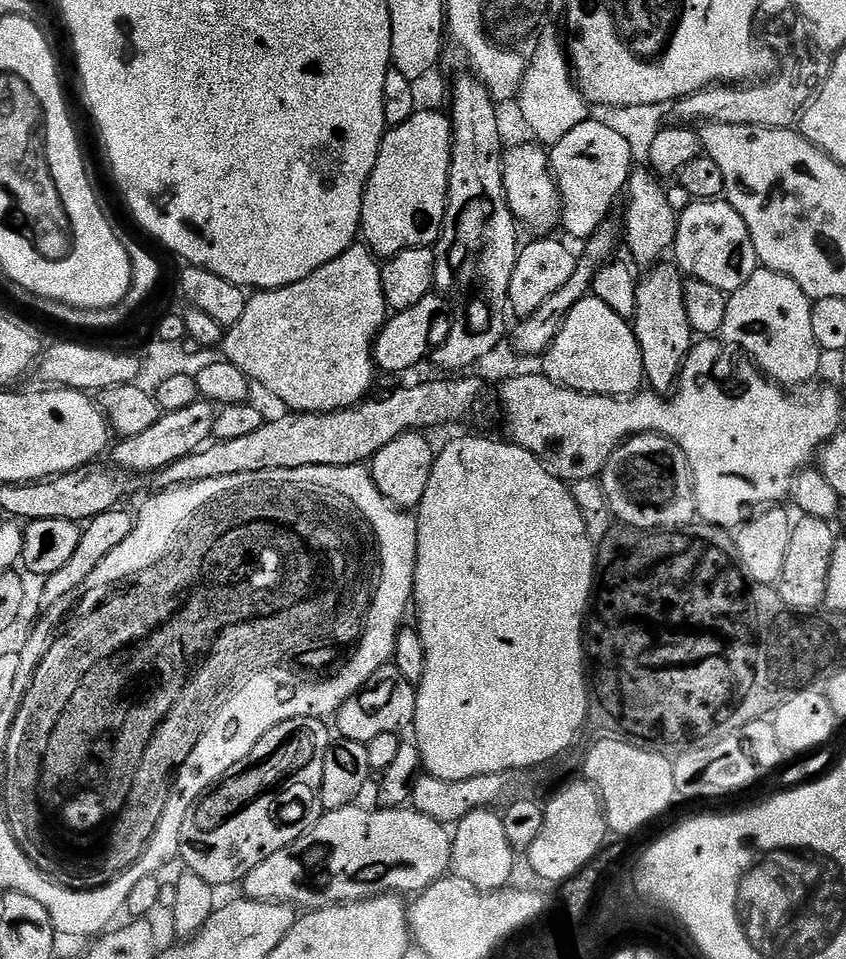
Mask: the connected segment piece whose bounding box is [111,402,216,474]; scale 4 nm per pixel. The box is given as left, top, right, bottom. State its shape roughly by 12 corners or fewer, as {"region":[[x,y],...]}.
{"region":[[208,402],[161,415],[123,438],[111,463],[129,473],[162,472],[212,440]]}

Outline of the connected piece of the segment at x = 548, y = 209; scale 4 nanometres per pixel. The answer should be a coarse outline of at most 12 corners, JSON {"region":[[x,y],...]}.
{"region":[[529,142],[503,153],[512,215],[533,233],[561,223],[550,156]]}

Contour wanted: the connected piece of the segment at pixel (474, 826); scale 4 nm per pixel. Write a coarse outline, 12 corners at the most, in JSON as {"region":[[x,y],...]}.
{"region":[[487,807],[451,833],[451,875],[507,889],[518,858]]}

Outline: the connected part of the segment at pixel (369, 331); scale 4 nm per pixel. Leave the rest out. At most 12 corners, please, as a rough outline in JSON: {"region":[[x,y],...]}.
{"region":[[351,244],[253,291],[223,359],[292,412],[355,408],[390,315]]}

